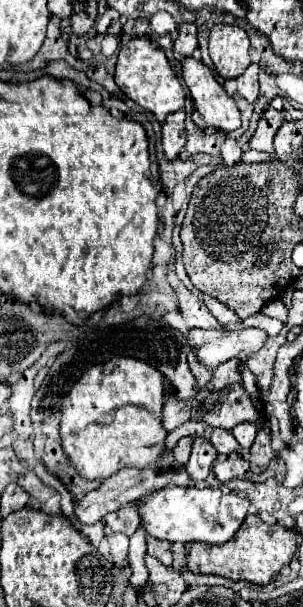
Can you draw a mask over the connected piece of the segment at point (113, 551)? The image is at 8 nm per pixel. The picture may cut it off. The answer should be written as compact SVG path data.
M110 534L110 560L116 564L116 568L128 566L128 536L124 534Z

